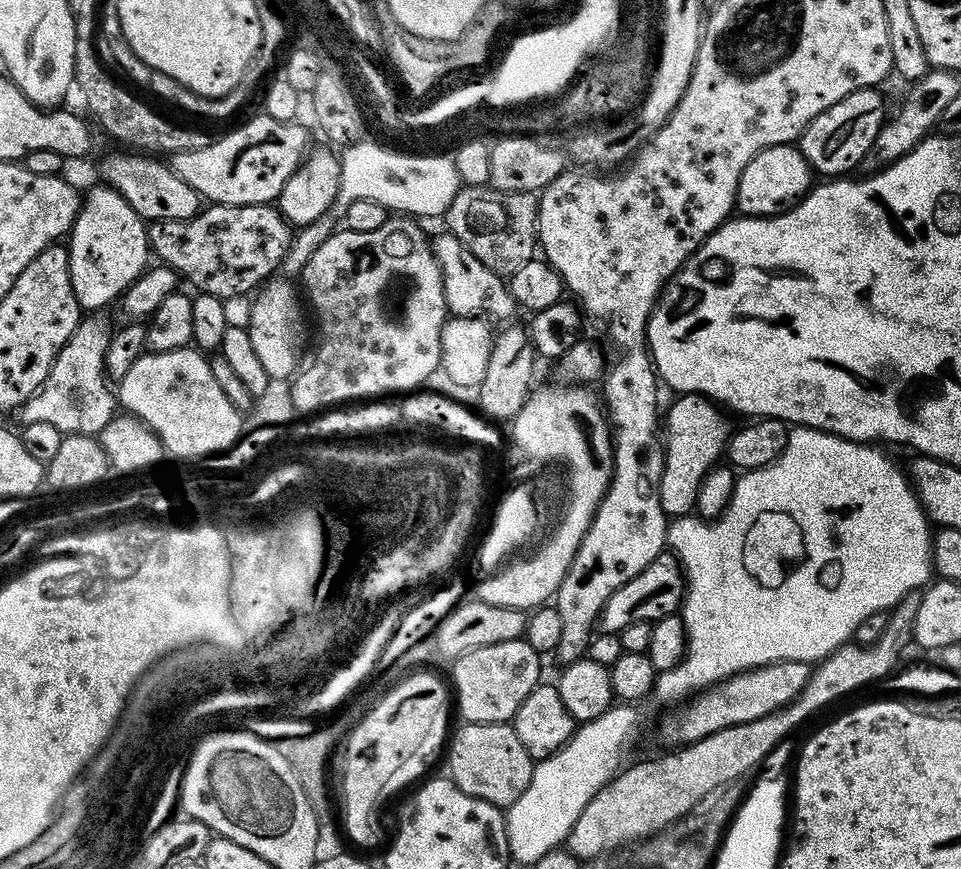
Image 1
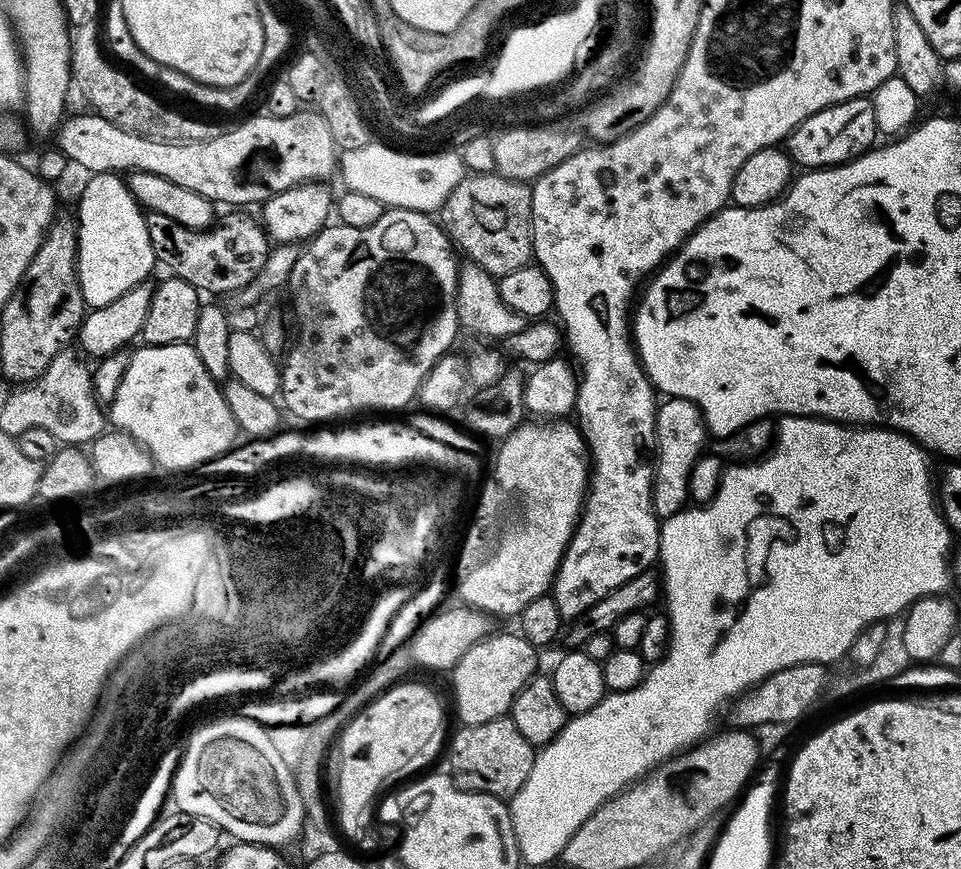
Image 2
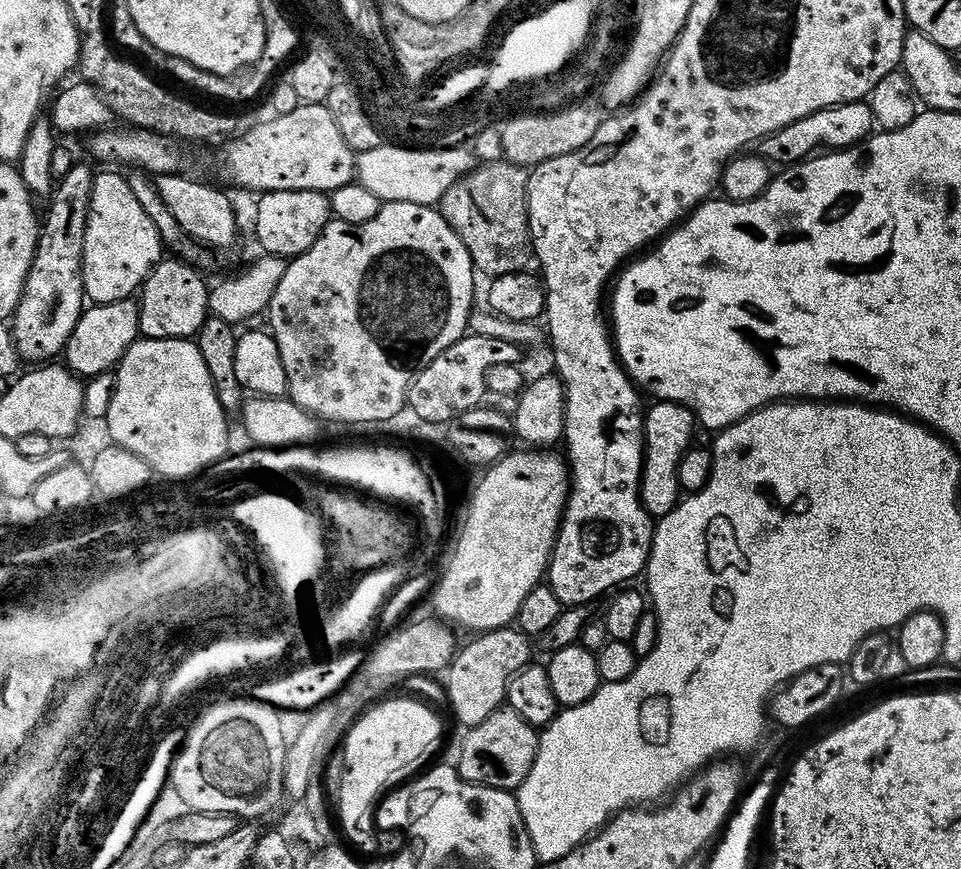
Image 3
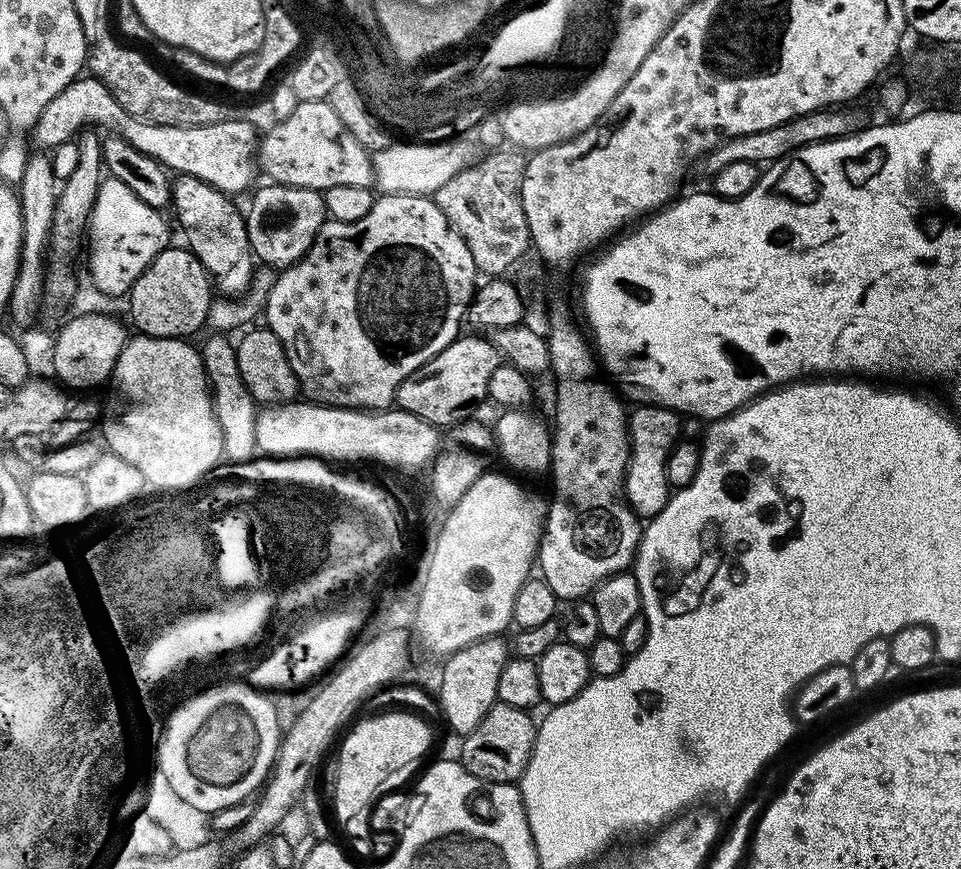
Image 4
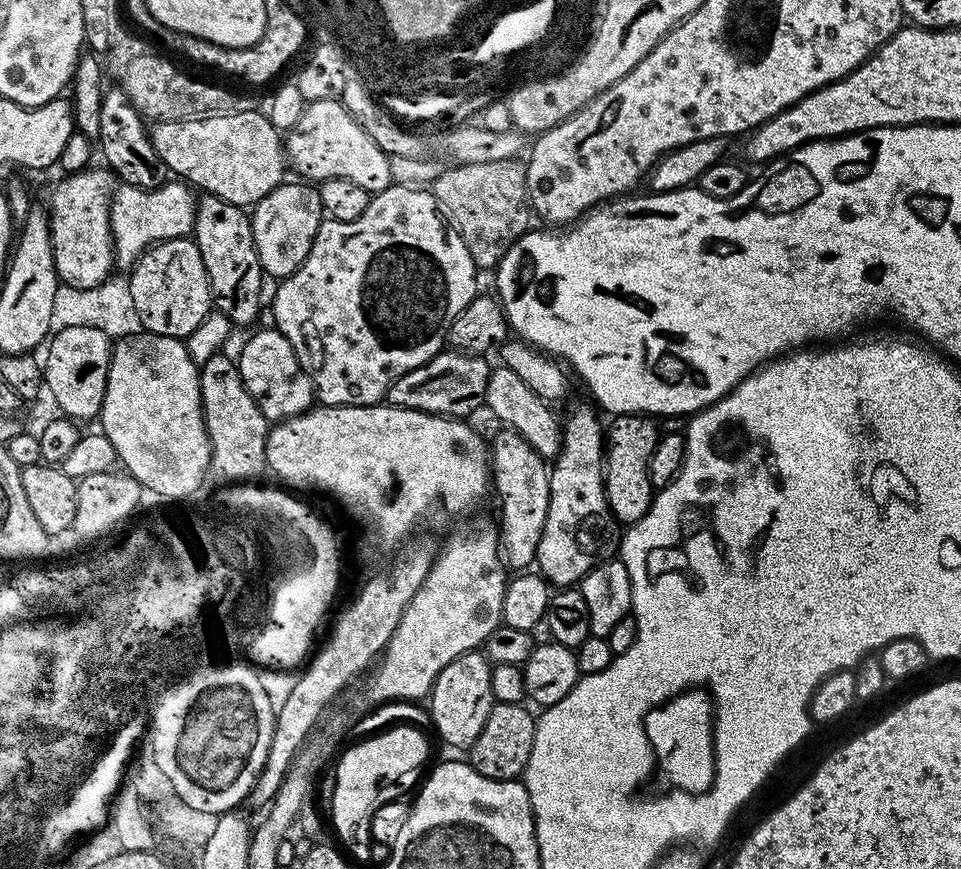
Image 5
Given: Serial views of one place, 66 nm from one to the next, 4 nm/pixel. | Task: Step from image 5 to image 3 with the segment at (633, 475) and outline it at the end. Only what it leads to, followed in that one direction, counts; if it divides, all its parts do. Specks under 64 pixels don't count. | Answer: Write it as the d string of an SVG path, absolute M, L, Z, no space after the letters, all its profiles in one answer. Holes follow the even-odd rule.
M656 400L653 405L644 413L644 469L640 471L640 501L649 516L659 518L681 499L678 462L693 443L694 413L686 405L675 404L672 400Z

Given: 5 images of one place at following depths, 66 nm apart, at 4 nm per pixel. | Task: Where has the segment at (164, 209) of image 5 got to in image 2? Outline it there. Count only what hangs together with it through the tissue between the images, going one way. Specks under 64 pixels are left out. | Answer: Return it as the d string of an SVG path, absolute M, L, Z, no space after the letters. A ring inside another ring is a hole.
M93 172L87 179L80 192L76 226L76 273L85 305L94 309L110 306L126 290L145 283L158 263L144 221L145 209L132 197L127 179L115 172Z

